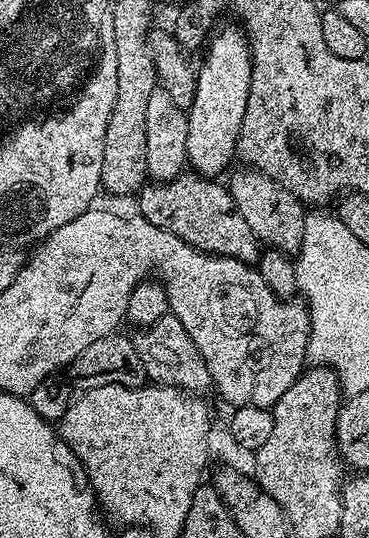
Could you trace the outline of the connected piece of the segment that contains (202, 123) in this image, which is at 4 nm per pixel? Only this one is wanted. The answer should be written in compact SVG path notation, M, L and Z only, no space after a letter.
M219 27L209 37L208 47L205 49L205 52L207 51L206 57L203 58L202 65L199 63L196 68L198 78L196 98L186 112L188 118L186 158L193 171L197 172L199 176L207 178L221 177L221 172L224 171L223 173L225 173L231 167L231 165L229 166L230 159L233 161L238 151L238 139L240 138L240 126L244 122L244 110L248 110L248 94L252 86L254 62L250 59L250 41L247 40L245 32L242 31L241 27L233 27Z

